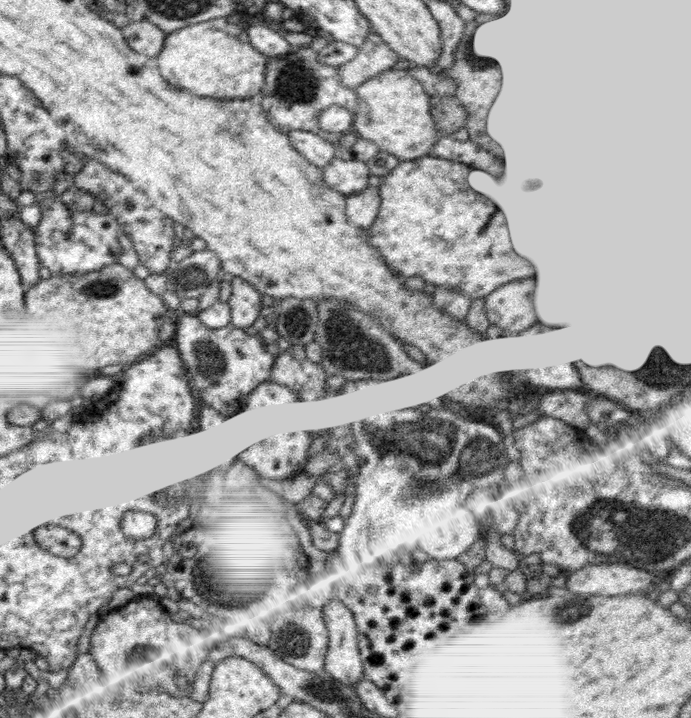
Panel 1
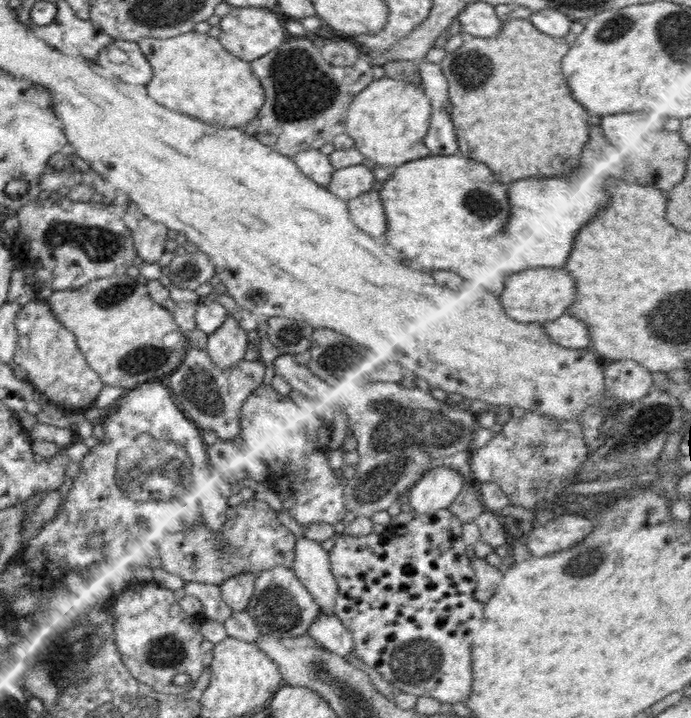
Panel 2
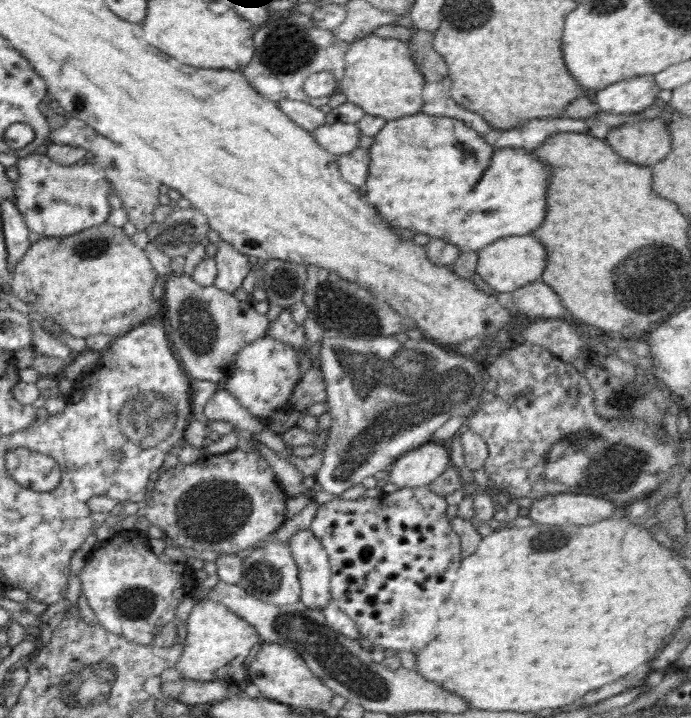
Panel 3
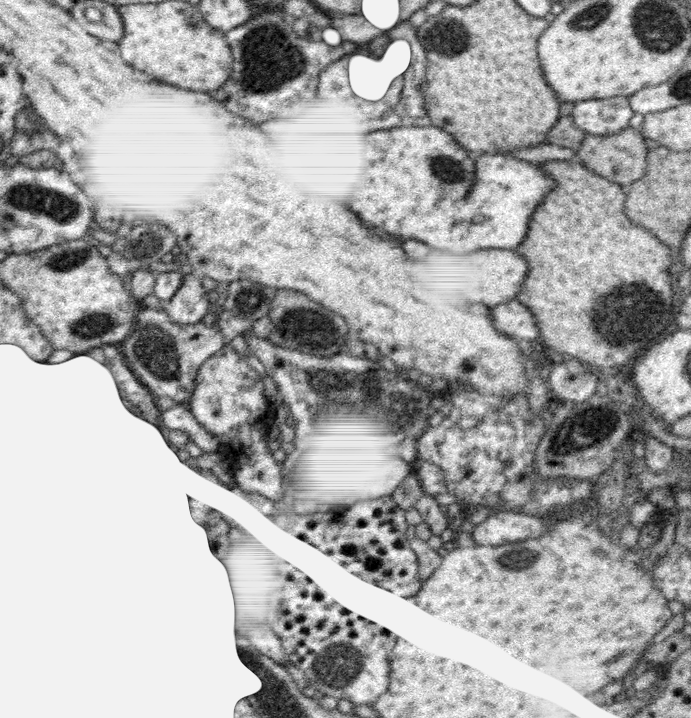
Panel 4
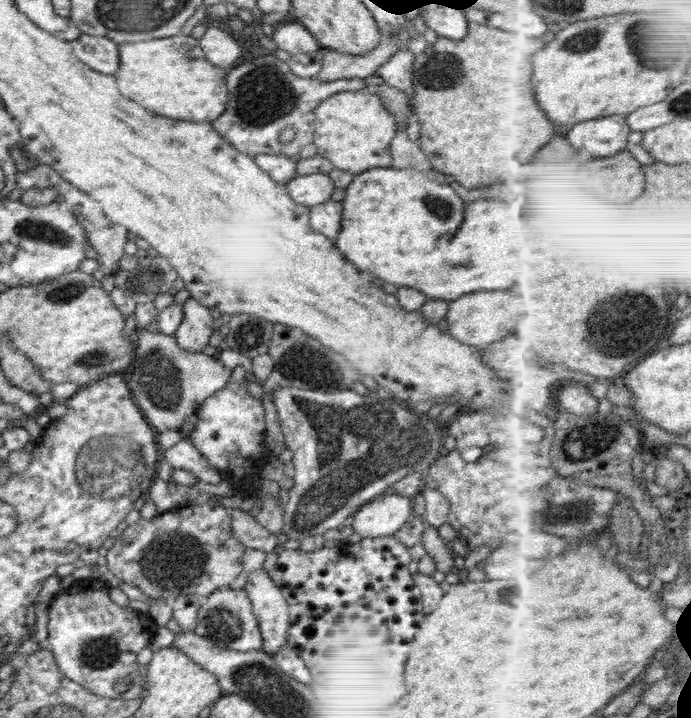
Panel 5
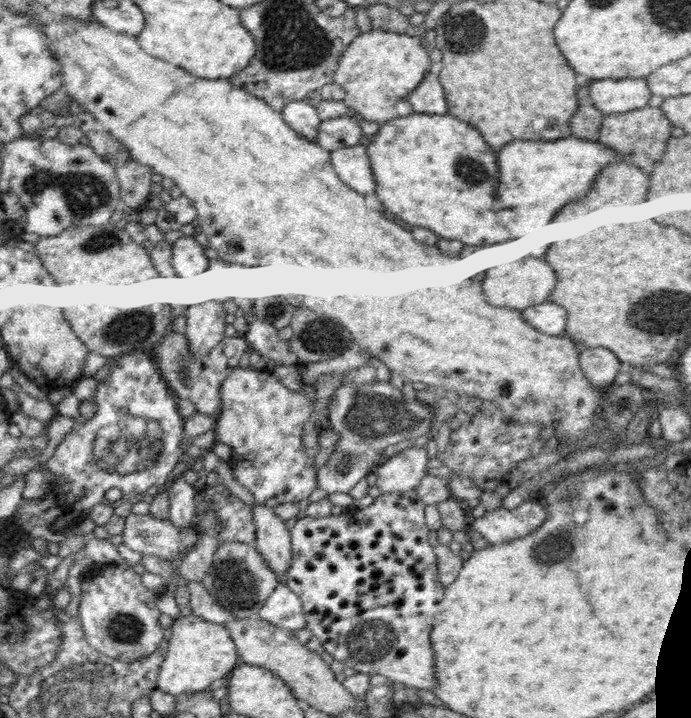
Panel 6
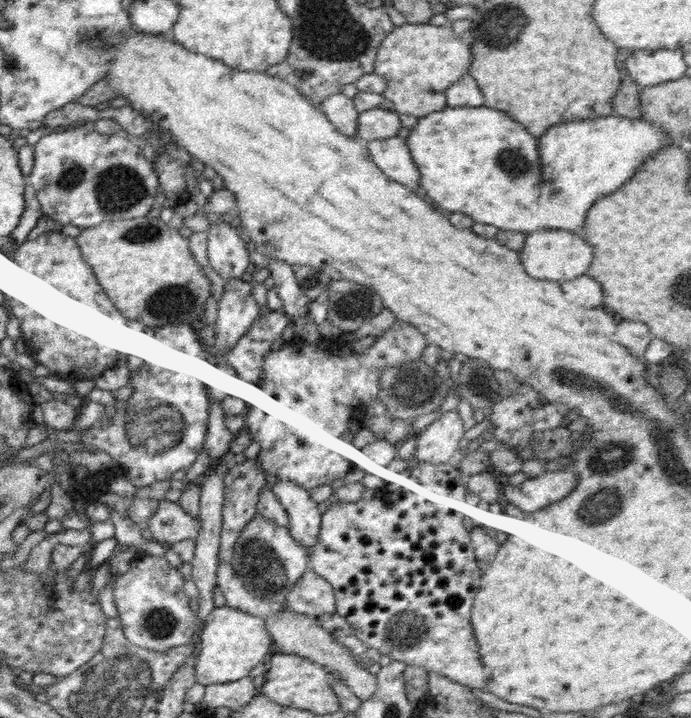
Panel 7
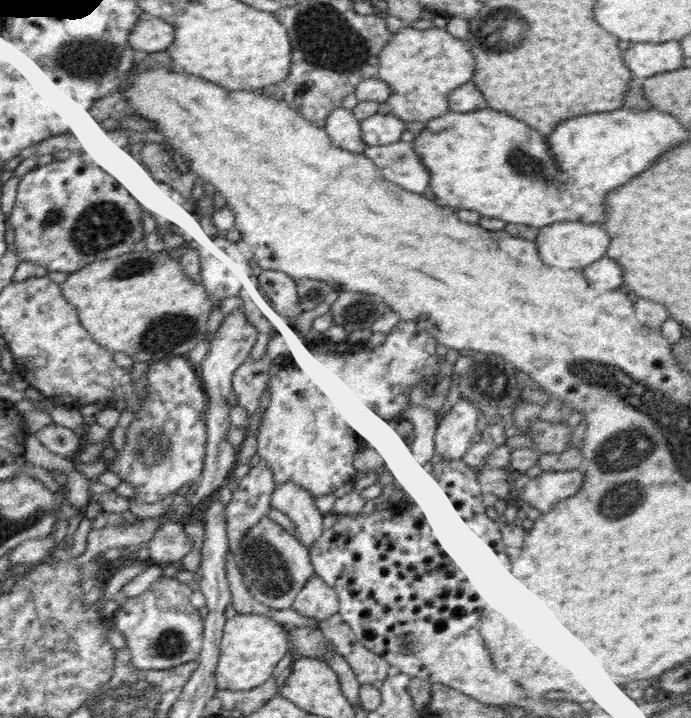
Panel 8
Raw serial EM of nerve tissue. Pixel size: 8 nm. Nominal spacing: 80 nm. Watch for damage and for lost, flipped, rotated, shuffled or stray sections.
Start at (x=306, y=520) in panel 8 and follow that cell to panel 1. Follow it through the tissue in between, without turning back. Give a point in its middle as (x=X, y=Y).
(x=344, y=663)

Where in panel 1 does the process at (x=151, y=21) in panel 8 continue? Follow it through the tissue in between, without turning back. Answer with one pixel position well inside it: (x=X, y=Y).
(x=142, y=37)

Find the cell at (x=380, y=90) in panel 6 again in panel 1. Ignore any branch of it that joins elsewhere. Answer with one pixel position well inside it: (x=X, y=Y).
(x=394, y=114)

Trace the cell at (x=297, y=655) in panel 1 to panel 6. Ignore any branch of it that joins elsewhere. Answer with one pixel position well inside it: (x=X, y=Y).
(x=238, y=579)

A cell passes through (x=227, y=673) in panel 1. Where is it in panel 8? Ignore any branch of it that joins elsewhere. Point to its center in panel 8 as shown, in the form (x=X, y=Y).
(x=252, y=645)

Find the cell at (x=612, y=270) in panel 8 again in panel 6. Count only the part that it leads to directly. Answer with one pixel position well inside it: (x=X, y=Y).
(x=550, y=319)

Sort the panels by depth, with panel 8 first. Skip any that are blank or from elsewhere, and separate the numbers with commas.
8, 7, 6, 2, 4, 5, 3, 1

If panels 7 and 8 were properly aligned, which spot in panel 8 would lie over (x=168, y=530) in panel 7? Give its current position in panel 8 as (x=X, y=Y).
(x=170, y=549)

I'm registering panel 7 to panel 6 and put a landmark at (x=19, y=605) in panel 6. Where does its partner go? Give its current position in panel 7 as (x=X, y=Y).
(x=51, y=596)

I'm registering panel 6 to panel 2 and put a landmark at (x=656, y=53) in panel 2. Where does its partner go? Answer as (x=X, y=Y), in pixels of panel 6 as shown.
(x=644, y=25)

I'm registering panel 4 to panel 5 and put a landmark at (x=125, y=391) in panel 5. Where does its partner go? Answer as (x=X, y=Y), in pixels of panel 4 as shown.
(x=118, y=357)

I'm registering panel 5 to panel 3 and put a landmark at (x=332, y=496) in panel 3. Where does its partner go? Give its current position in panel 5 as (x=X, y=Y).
(x=291, y=548)

